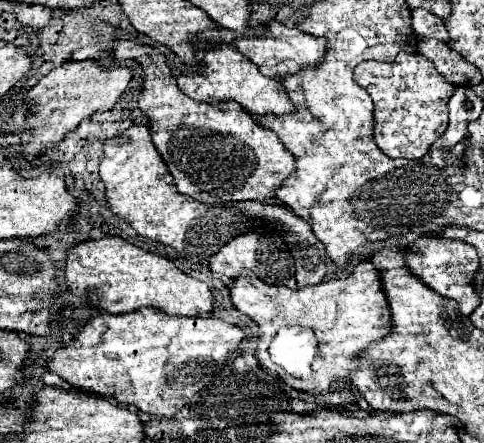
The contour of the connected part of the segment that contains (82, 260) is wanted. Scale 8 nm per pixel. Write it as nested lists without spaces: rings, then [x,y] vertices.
[[[104,237],[104,239],[88,239],[76,245],[66,259],[66,287],[76,295],[86,295],[98,307],[108,313],[130,313],[140,307],[158,307],[168,311],[170,315],[188,315],[188,317],[206,317],[214,311],[214,295],[210,287],[192,275],[182,273],[170,259],[142,251],[140,247],[124,241],[122,237]]]

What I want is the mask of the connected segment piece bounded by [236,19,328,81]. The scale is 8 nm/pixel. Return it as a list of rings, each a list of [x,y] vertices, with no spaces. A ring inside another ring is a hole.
[[[272,19],[272,21],[266,23],[266,31],[262,35],[236,39],[236,47],[266,77],[272,77],[272,79],[282,81],[284,77],[288,77],[288,75],[304,69],[304,67],[316,67],[324,59],[324,55],[326,55],[328,41],[324,37],[314,37],[314,35],[308,35],[308,33],[298,31],[294,27],[286,27],[280,21]]]

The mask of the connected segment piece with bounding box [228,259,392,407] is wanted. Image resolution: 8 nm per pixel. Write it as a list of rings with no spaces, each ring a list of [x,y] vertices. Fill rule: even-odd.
[[[362,259],[354,267],[352,275],[346,279],[334,279],[302,289],[266,285],[254,273],[242,273],[238,279],[228,283],[228,289],[234,307],[252,317],[252,321],[260,325],[260,333],[264,333],[264,337],[274,337],[278,329],[286,325],[304,325],[320,333],[320,353],[312,363],[314,379],[300,381],[300,377],[288,377],[288,373],[284,373],[280,365],[274,365],[270,361],[268,345],[258,345],[256,357],[266,371],[282,377],[282,381],[292,389],[318,397],[322,407],[346,407],[358,401],[358,391],[352,389],[350,381],[350,373],[360,367],[358,353],[392,331],[392,313],[388,307],[386,293],[382,289],[380,271],[374,269],[372,261]],[[332,383],[340,387],[332,389]]]

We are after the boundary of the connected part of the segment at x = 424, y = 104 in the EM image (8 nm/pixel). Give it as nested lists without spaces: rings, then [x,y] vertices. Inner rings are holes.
[[[398,53],[392,63],[364,61],[354,69],[354,81],[362,85],[374,101],[374,141],[392,159],[420,159],[448,125],[448,99],[454,85],[448,83],[434,65],[420,53]]]

